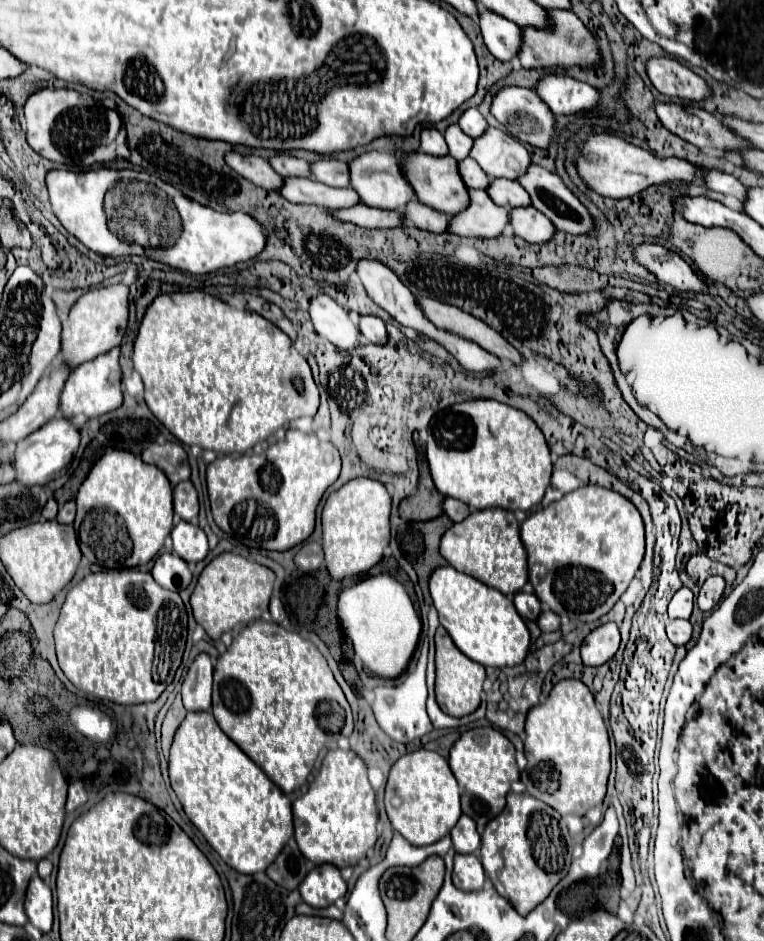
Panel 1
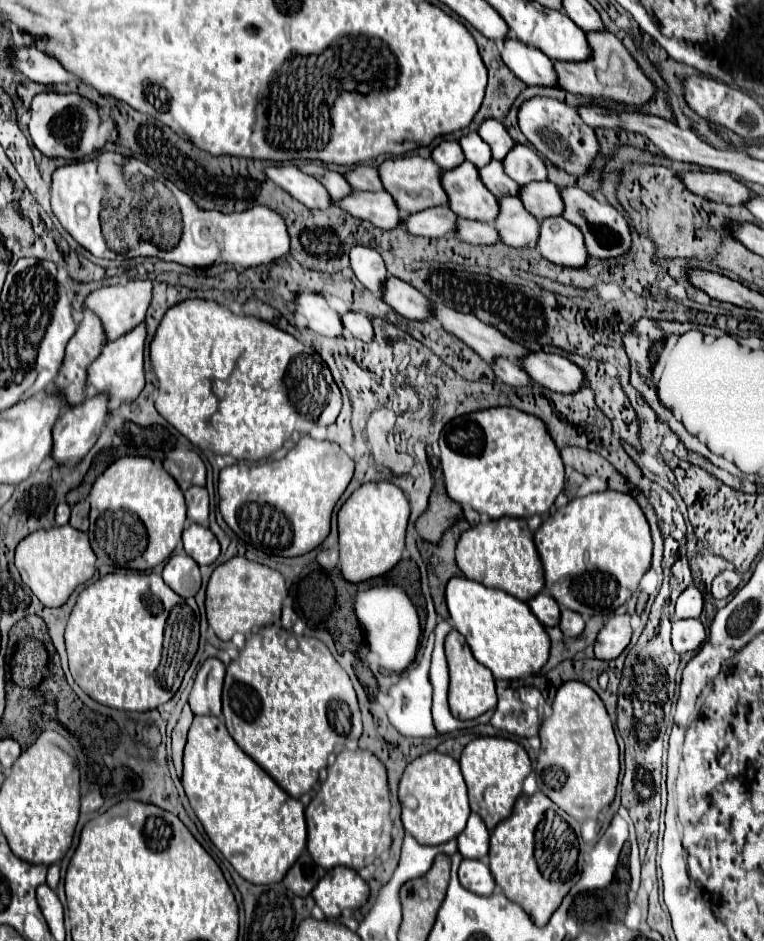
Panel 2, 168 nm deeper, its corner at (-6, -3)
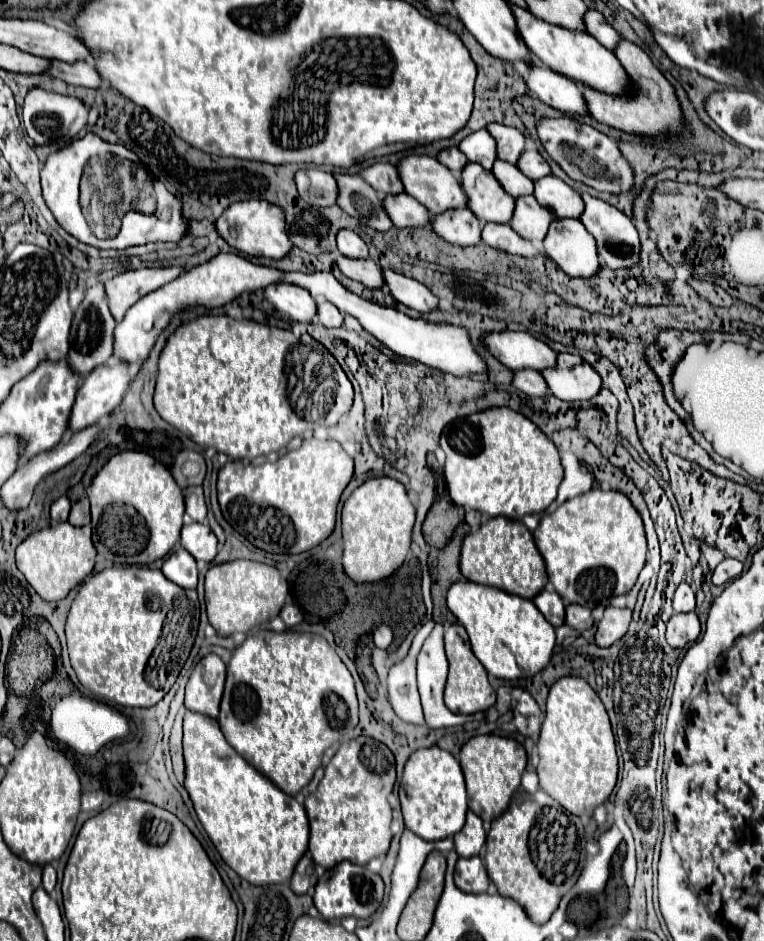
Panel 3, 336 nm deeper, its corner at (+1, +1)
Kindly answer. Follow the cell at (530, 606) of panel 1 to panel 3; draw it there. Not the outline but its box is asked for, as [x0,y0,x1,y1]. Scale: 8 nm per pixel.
[534,589,564,627]

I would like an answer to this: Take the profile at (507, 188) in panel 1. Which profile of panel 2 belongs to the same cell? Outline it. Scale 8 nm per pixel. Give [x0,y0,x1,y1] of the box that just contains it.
[519,181,563,221]

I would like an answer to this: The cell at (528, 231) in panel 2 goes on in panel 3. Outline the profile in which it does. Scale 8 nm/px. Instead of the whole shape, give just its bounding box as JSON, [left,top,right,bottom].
[510,195,558,247]

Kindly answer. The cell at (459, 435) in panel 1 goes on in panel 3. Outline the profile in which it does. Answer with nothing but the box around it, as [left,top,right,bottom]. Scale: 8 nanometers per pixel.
[440,407,564,521]

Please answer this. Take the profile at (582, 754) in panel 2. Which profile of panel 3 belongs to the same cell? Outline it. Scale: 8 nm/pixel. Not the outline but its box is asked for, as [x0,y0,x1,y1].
[538,677,618,815]

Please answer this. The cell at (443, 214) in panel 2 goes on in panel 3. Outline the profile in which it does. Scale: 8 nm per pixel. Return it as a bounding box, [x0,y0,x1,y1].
[432,209,480,245]

